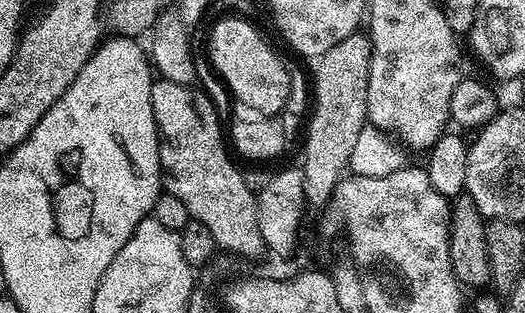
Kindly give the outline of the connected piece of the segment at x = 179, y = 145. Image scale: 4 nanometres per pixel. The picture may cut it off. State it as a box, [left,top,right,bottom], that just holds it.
[152,79,267,257]

